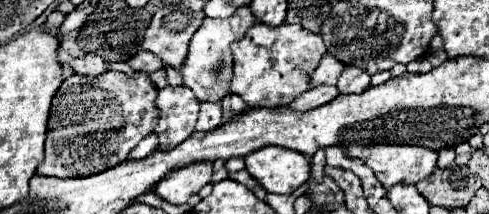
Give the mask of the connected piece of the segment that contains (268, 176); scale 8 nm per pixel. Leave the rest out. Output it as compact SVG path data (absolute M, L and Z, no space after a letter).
M280 146L260 148L246 158L246 170L260 182L266 192L292 194L310 176L308 160L294 150Z

